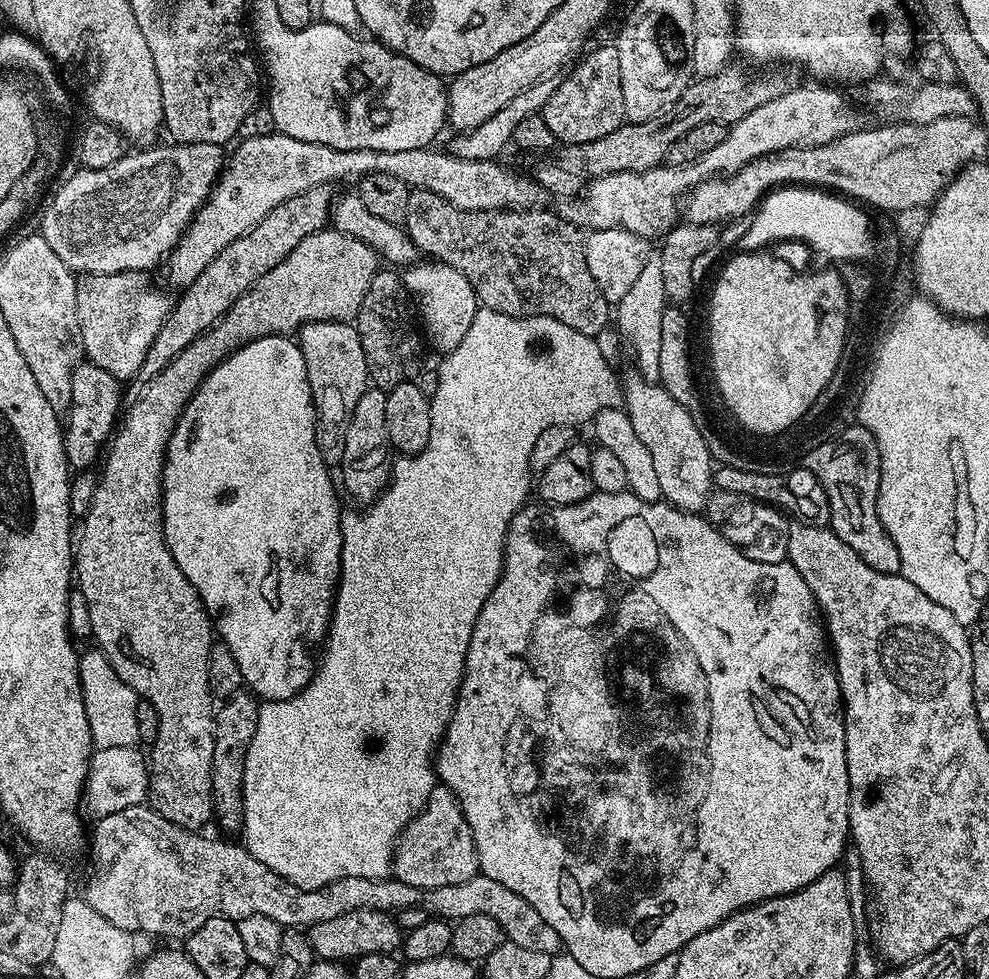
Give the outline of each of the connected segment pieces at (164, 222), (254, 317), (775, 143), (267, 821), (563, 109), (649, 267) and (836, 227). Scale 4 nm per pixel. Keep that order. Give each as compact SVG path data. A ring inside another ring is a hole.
M168 142L165 148L161 146L148 146L143 150L136 150L136 153L125 154L114 166L105 168L80 168L76 173L57 190L52 196L52 201L48 204L48 209L44 212L44 221L41 222L39 231L50 242L50 250L66 262L66 266L71 268L76 274L114 274L115 272L142 272L147 273L148 268L152 268L156 263L163 261L168 253L176 247L182 234L188 229L188 223L196 216L196 211L201 208L208 196L212 192L212 185L220 178L221 171L226 163L226 152L219 144L178 144Z
M325 230L310 234L310 238L305 238L304 241L298 242L298 246L294 246L294 250L290 250L290 254L286 254L286 258L282 258L282 262L278 262L278 266L274 266L274 270L262 274L262 278L258 278L258 282L254 282L254 286L250 286L250 290L246 290L246 294L242 294L242 298L238 298L238 302L234 302L234 306L230 306L227 314L209 332L202 334L194 342L190 342L190 346L186 346L186 350L179 352L144 387L144 393L131 405L132 413L129 414L128 421L126 421L126 416L122 427L115 433L114 439L111 441L110 447L103 457L102 468L104 464L104 473L99 473L92 505L89 506L87 512L82 517L84 529L81 532L79 529L78 539L74 544L74 580L78 585L78 592L80 588L85 602L88 603L88 624L92 627L93 638L96 639L93 641L95 647L104 652L106 658L110 658L110 666L114 666L114 670L118 670L118 678L122 678L122 682L126 682L126 686L133 688L141 700L148 700L154 706L154 710L158 710L158 738L150 746L149 786L146 800L154 811L162 814L162 818L166 818L183 828L200 830L203 829L203 824L209 823L211 825L214 820L214 813L212 811L212 759L214 758L216 718L214 715L214 697L210 690L210 682L208 681L208 655L214 643L214 629L212 627L212 620L208 616L208 611L205 610L204 603L200 601L198 590L194 590L194 586L190 586L186 574L182 574L182 570L178 570L178 562L174 562L174 558L166 546L162 478L164 477L164 455L168 449L170 434L174 430L178 418L184 413L184 407L188 405L190 398L198 390L198 386L225 358L232 355L233 352L238 351L244 344L254 342L258 338L288 336L295 333L302 325L309 324L315 320L329 320L330 322L342 322L343 324L355 321L358 310L362 306L362 298L366 298L366 290L370 290L370 282L376 277L377 271L378 257L376 251L370 246L366 246L366 242L358 242L358 238L350 238L346 234L335 230Z
M807 86L795 88L782 94L782 98L774 98L774 102L766 102L766 106L758 106L758 110L750 110L750 114L746 114L746 118L742 118L737 124L728 128L726 138L722 138L722 142L718 142L718 146L714 146L714 150L710 150L710 154L706 154L694 162L682 166L651 168L645 172L611 172L605 176L595 177L585 187L583 195L560 204L562 206L558 208L559 215L581 230L621 228L630 234L641 236L649 242L659 241L678 223L678 201L687 197L688 193L693 188L697 188L703 180L731 176L732 173L742 170L750 162L763 156L769 156L772 152L781 152L787 148L822 146L826 142L834 142L847 132L857 131L856 112L852 109L851 102L840 93L843 91L836 86L816 87L820 88L807 88Z
M480 306L477 307L474 314L474 322L470 322L470 330L466 330L466 338L462 338L462 342L458 342L458 346L453 352L447 353L443 357L444 360L438 364L438 371L440 377L438 378L438 390L431 396L432 401L432 423L430 424L430 442L422 449L415 457L401 455L399 458L393 459L392 462L392 479L388 481L387 488L384 493L377 498L375 504L367 505L363 510L356 510L360 512L345 511L340 517L340 529L342 530L342 546L340 547L340 582L336 585L336 599L332 605L332 623L328 626L328 634L326 643L322 648L322 655L318 660L318 667L312 680L305 688L298 694L294 694L294 698L286 698L285 700L266 700L261 703L260 713L258 714L258 730L254 730L254 738L248 747L246 754L246 770L244 771L244 827L242 829L242 843L247 848L250 854L254 854L254 858L258 858L258 862L262 862L262 866L270 866L270 870L274 870L274 874L278 874L282 878L286 878L290 882L294 882L294 886L305 888L306 890L314 890L321 888L343 876L353 876L354 878L370 878L371 880L387 880L389 879L392 870L392 856L396 853L396 841L400 839L401 832L410 821L413 820L417 814L424 809L427 804L430 794L436 789L438 777L434 767L433 756L437 748L440 747L445 732L448 731L448 723L454 714L454 706L456 699L460 693L460 683L464 680L464 667L466 666L466 654L470 646L470 638L474 634L474 622L478 622L478 614L482 610L482 606L486 602L486 598L490 598L490 594L494 590L494 586L500 580L500 572L504 568L504 540L508 537L508 527L510 522L515 518L517 512L529 503L530 496L528 491L533 491L534 488L534 473L532 470L532 451L538 442L538 434L542 434L542 430L546 430L555 424L566 424L569 426L577 426L576 424L587 425L596 415L607 408L618 408L624 402L624 390L622 387L621 377L616 377L614 369L608 365L608 360L604 357L604 352L600 349L601 341L594 336L587 336L586 334L578 334L578 330L574 330L570 326L566 326L562 322L558 322L553 316L531 316L525 320L519 320L513 316L506 314L498 314L498 310L490 310L489 308ZM536 340L544 340L544 348L536 348Z
M608 42L587 52L579 57L580 66L557 83L542 113L546 126L550 126L550 134L554 134L561 145L579 146L594 142L594 138L618 130L626 120L622 102L622 68L618 66L615 43Z
M659 250L649 251L646 266L642 266L638 279L630 285L630 290L622 299L615 301L614 324L620 328L628 328L628 340L636 355L635 371L651 384L660 383L658 365L662 351L662 314L669 304L666 285L662 282L662 254Z
M781 186L760 201L740 236L739 247L744 250L760 250L772 246L768 244L775 240L801 240L814 251L821 252L829 262L866 258L868 248L874 242L872 224L868 221L867 214L869 215L863 207L857 206L851 199L824 190L811 186Z

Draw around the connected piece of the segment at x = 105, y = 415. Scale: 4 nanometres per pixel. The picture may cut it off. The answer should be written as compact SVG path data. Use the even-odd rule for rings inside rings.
M87 362L80 363L72 371L70 406L66 413L66 423L62 428L64 453L68 459L69 469L92 470L95 469L95 464L97 467L98 461L105 449L109 447L110 441L117 431L118 421L121 419L120 396L122 400L122 384L121 381L114 378L114 374L106 374L106 370Z

